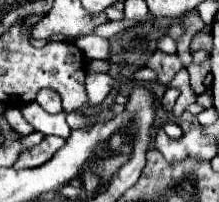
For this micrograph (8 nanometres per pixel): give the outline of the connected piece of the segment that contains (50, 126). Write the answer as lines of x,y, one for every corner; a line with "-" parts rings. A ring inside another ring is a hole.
32,101
22,107
22,115
36,131
40,131
44,135
60,135
64,139
70,135
70,127
66,123
67,113
65,112
50,115
36,101

